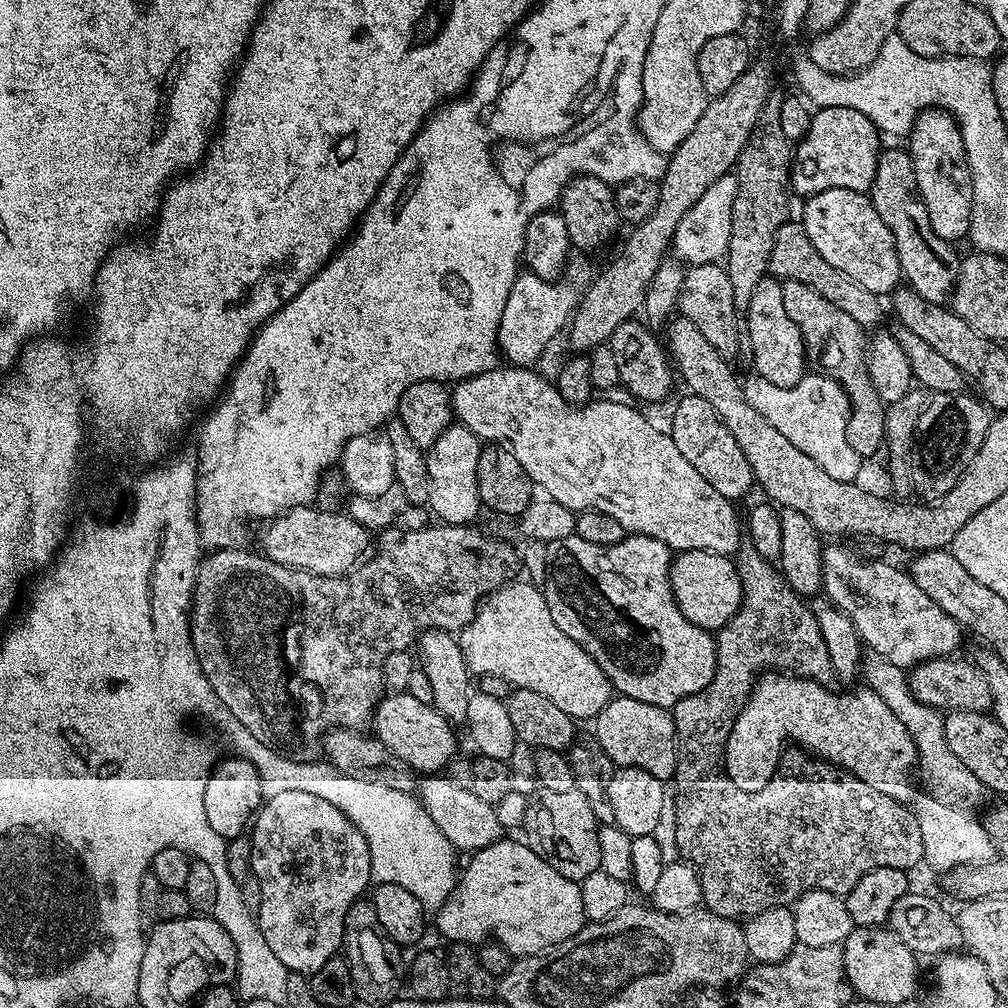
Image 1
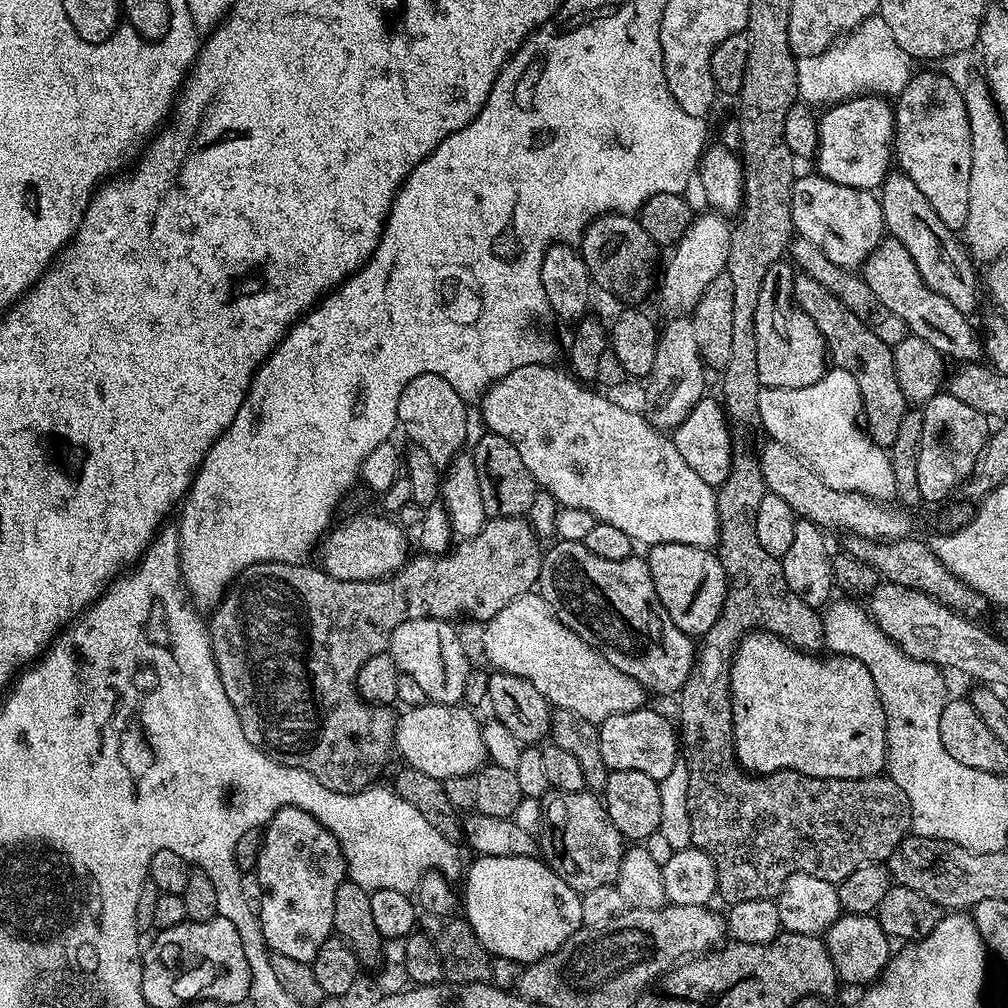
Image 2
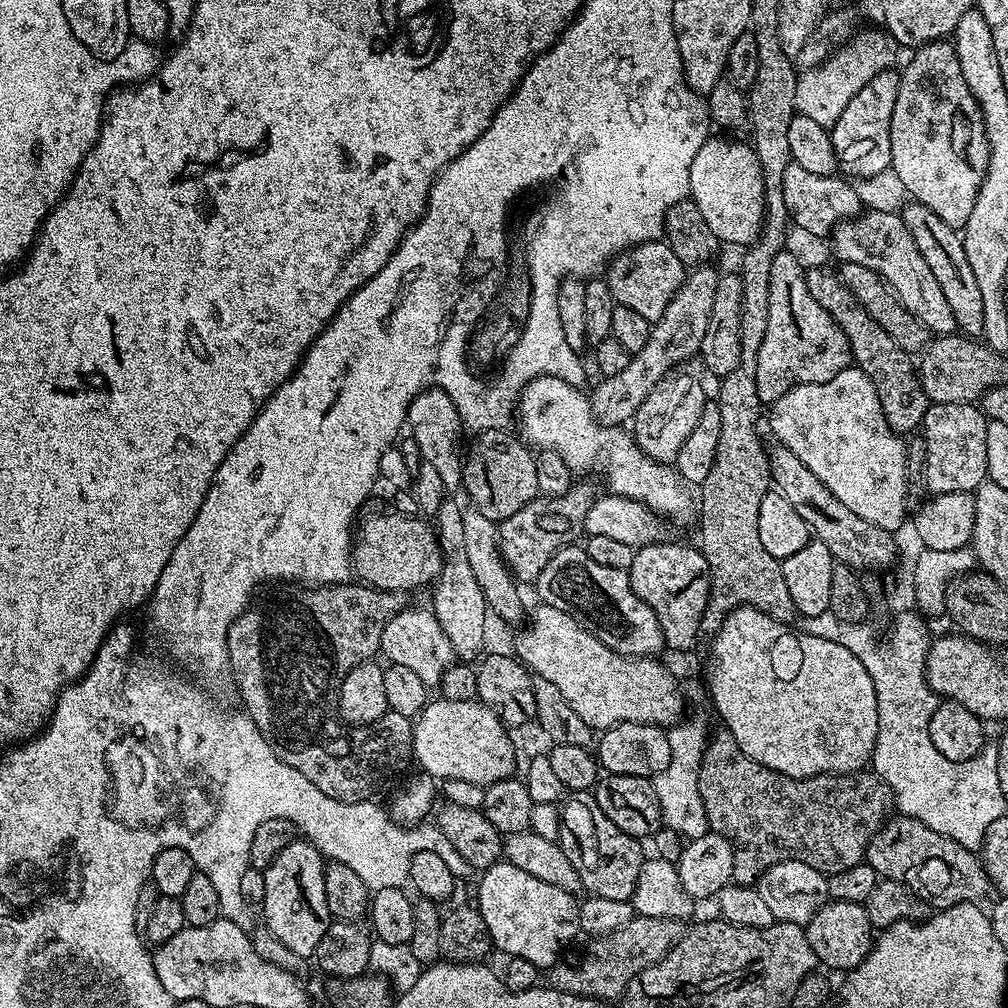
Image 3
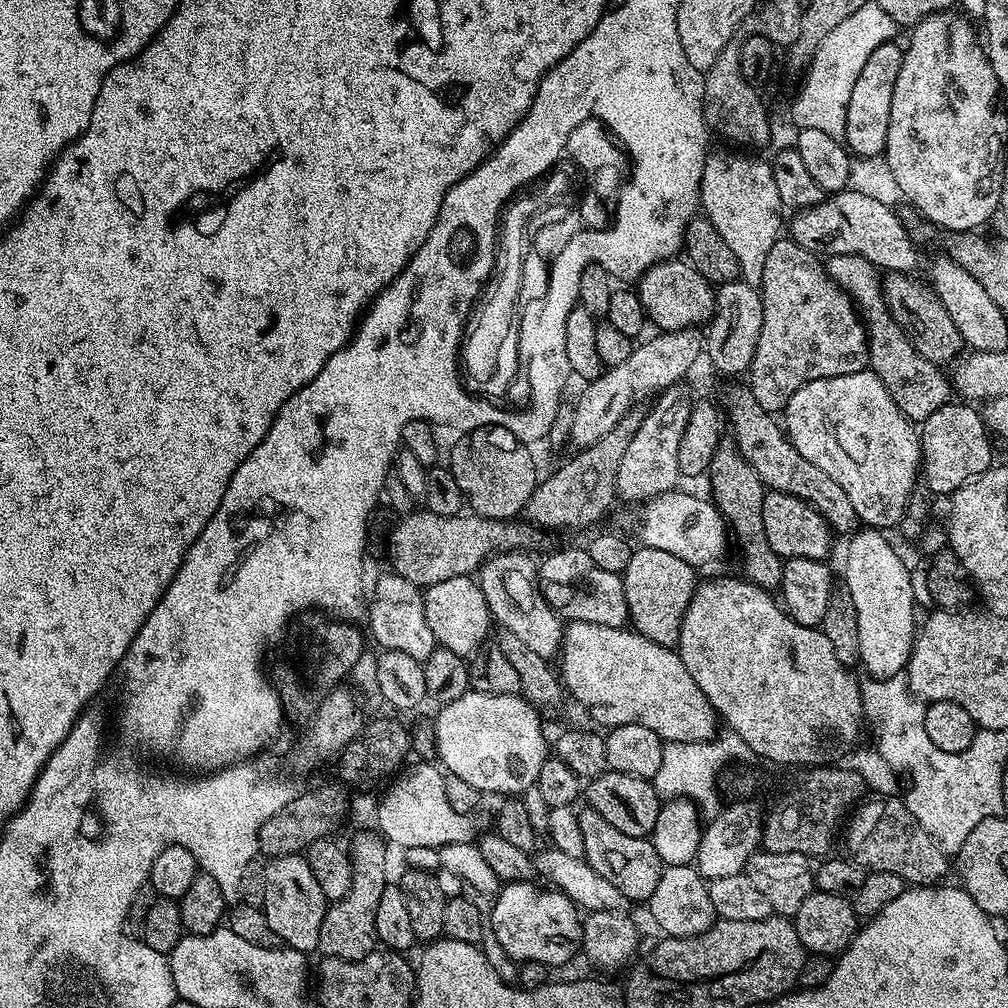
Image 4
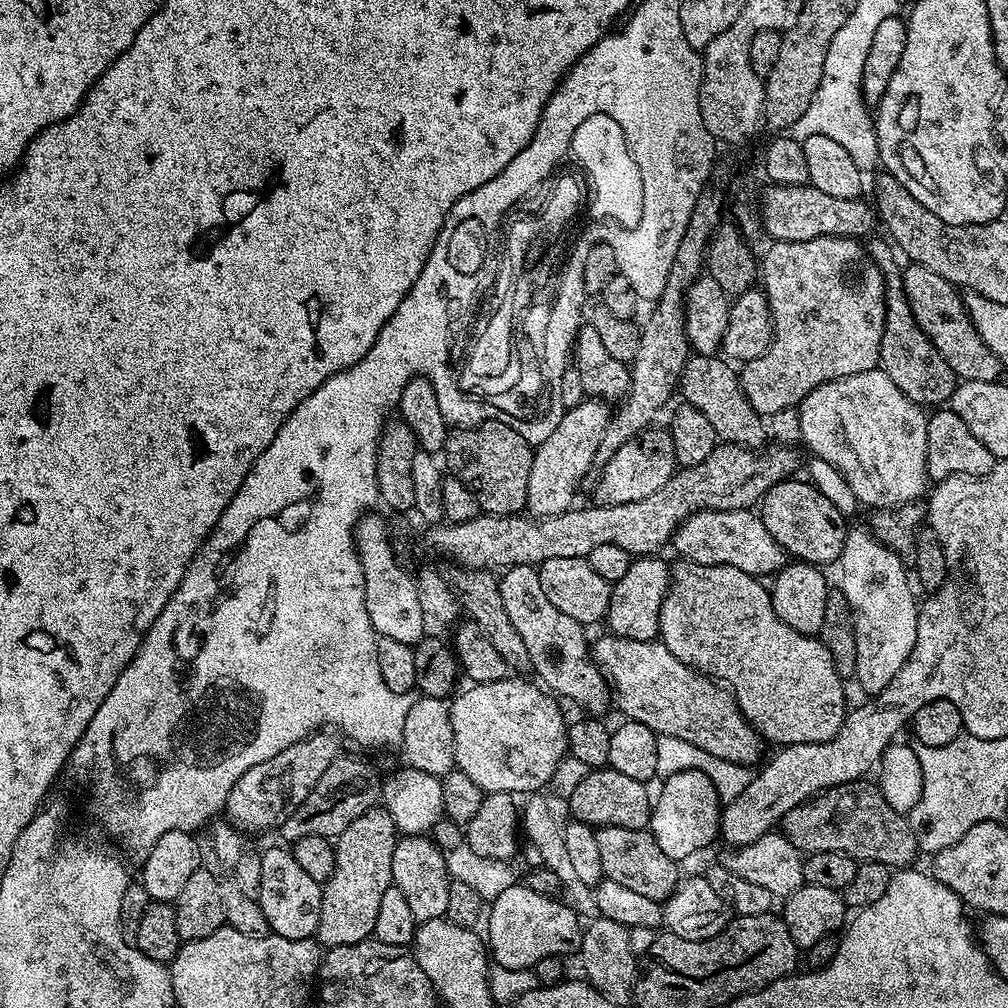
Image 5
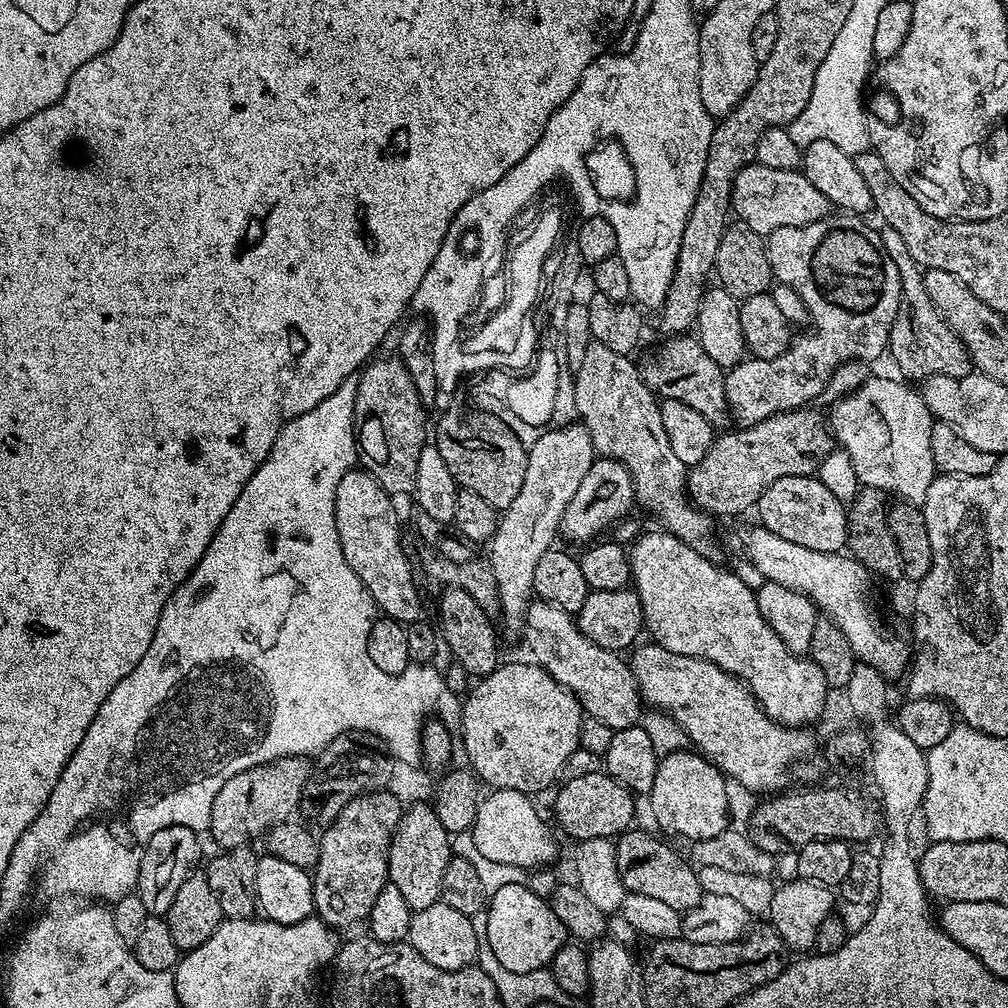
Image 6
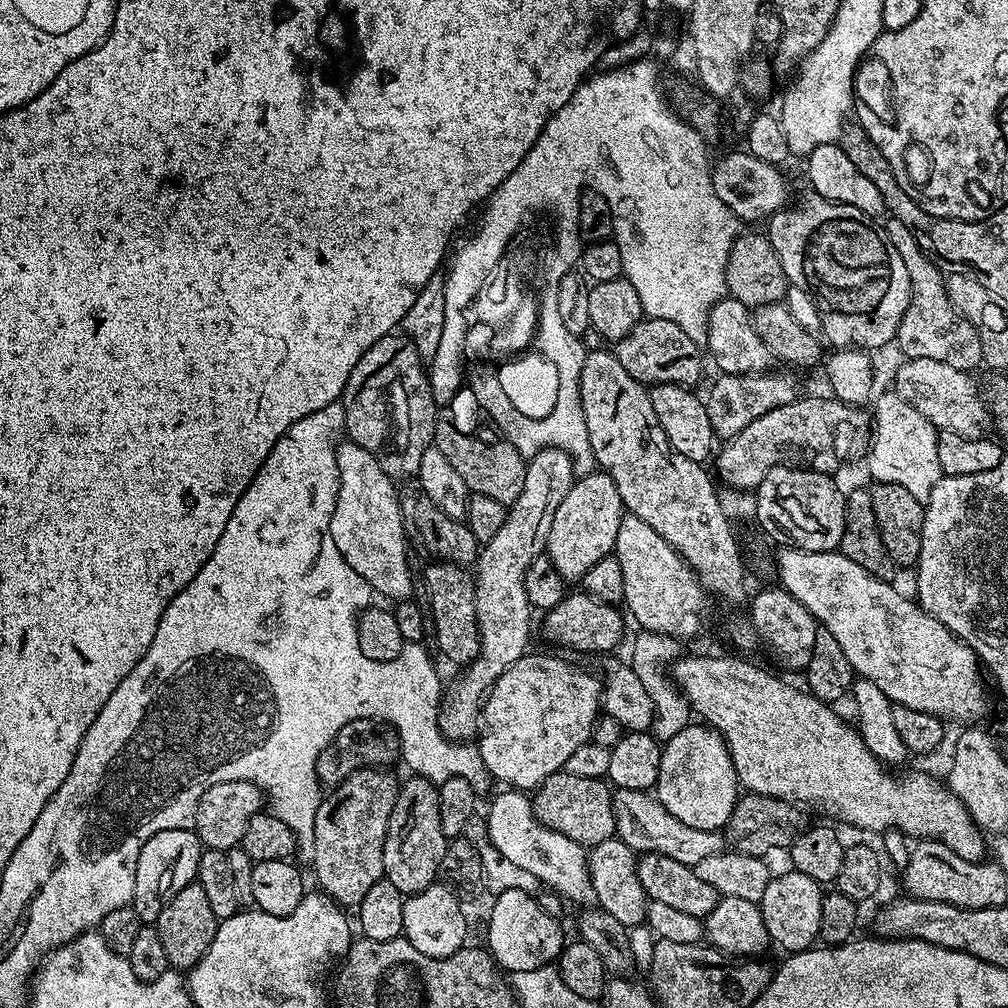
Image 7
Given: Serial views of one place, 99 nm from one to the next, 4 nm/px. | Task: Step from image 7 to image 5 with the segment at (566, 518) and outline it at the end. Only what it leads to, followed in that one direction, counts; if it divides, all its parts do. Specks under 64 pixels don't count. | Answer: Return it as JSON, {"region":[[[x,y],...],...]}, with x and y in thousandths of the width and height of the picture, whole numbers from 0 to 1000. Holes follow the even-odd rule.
{"region":[[[648,424],[634,437],[618,440],[609,454],[601,458],[595,465],[595,477],[591,480],[590,499],[595,502],[613,502],[617,498],[633,498],[633,494],[641,494],[641,490],[649,490],[649,486],[657,486],[661,478],[667,476],[667,469],[673,461],[666,428]]]}

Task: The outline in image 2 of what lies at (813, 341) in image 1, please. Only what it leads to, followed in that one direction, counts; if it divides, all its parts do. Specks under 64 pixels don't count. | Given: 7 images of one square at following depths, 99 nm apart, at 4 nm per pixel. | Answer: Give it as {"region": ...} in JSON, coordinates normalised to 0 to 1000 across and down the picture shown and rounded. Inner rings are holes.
{"region":[[[794,272],[786,279],[786,297],[817,333],[819,353],[828,364],[839,367],[851,381],[855,398],[855,421],[872,444],[884,445],[899,408],[899,398],[885,368],[885,345],[877,341],[823,288],[811,278]]]}

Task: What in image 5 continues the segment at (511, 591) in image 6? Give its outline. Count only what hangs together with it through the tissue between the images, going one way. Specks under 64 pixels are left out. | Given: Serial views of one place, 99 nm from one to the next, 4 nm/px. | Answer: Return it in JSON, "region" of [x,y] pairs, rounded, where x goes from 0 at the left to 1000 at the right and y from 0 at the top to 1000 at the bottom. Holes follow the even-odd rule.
{"region":[[[580,395],[575,401],[561,408],[550,423],[546,435],[531,441],[526,462],[523,507],[529,513],[557,512],[568,503],[571,483],[591,460],[591,447],[597,438],[597,431],[603,422],[605,405],[600,398]]]}

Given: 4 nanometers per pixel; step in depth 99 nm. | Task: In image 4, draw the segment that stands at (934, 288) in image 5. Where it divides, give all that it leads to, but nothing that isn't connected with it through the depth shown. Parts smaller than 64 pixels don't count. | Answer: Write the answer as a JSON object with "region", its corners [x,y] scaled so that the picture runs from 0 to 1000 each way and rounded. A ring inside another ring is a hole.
{"region":[[[877,270],[875,281],[879,304],[915,355],[934,363],[943,362],[953,352],[956,336],[950,331],[950,323],[942,319],[942,312],[938,312],[938,304],[935,304],[929,291],[920,281],[912,282],[909,276],[900,270]]]}

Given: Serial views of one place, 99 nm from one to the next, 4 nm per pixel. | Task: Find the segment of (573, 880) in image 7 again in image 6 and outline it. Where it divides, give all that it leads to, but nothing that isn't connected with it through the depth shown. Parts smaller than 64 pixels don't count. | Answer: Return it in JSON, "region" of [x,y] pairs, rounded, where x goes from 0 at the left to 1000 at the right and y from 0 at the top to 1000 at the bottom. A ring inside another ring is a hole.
{"region":[[[494,782],[483,787],[475,795],[472,813],[467,819],[470,839],[489,855],[509,857],[521,863],[536,861],[552,849],[552,833],[540,818],[541,812],[532,802],[529,791],[523,786]]]}

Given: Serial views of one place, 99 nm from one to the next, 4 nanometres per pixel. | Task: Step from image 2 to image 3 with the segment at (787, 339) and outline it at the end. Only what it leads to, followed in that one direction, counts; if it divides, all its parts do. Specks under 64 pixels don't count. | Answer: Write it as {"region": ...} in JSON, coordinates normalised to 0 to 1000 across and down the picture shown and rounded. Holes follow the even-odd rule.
{"region":[[[776,248],[768,260],[764,260],[764,315],[760,315],[760,335],[756,335],[756,347],[752,347],[752,395],[758,403],[765,403],[788,383],[823,379],[827,371],[835,371],[835,367],[846,360],[839,331],[835,331],[831,319],[827,319],[827,315],[808,300],[804,288],[800,288],[799,263],[782,249]]]}

